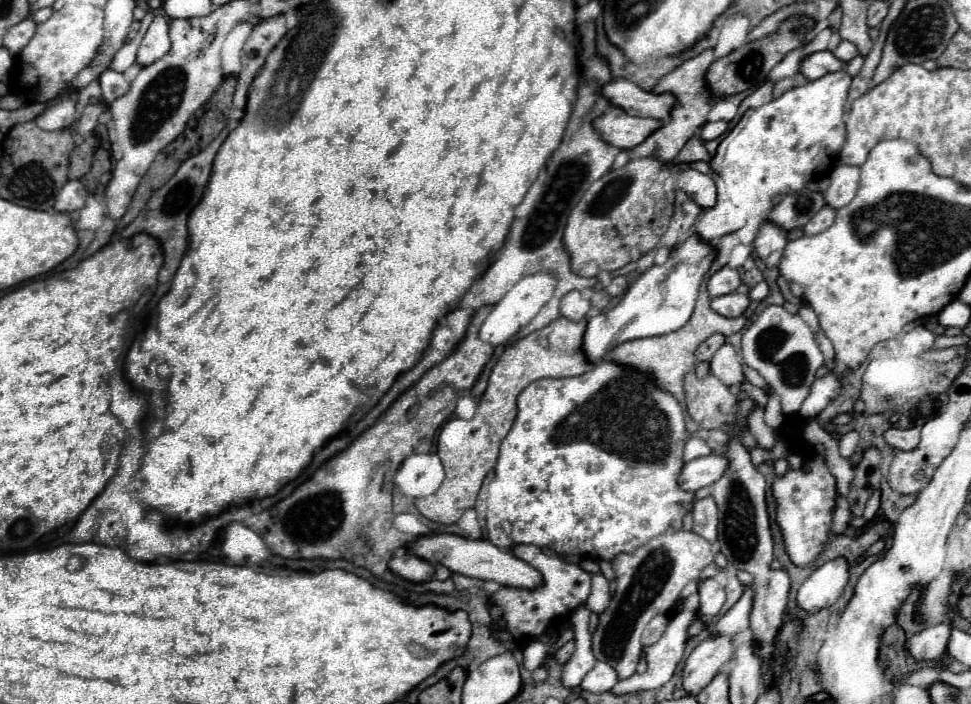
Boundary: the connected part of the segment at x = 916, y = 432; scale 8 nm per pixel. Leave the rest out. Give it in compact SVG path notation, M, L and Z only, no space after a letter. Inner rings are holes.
M890 427L884 431L884 441L892 447L892 449L902 449L902 451L910 451L918 445L920 441L920 429L918 427L910 427L910 429L898 429L898 427Z

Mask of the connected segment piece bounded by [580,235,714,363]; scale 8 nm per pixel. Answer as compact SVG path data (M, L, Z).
M690 235L676 247L676 257L670 257L664 265L648 269L618 301L614 309L606 309L596 317L588 317L588 325L582 337L582 353L588 363L600 363L602 357L624 341L656 337L678 331L684 327L694 311L696 293L714 259L714 251L708 243L702 243L698 235Z

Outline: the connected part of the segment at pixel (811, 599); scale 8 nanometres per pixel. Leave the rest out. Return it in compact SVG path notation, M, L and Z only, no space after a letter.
M846 557L826 561L824 565L816 567L802 583L796 597L798 607L806 609L806 613L818 613L818 609L834 605L848 585L848 579L850 571Z

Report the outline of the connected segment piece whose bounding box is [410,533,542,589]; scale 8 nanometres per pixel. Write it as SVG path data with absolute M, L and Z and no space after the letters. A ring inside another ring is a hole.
M430 533L420 537L416 543L410 545L418 557L430 561L430 563L442 563L452 573L462 573L468 577L484 579L484 581L496 581L504 587L516 587L516 589L536 589L542 585L542 575L538 569L528 565L526 561L514 557L512 551L500 549L492 545L486 539L466 539L460 535L448 535L448 533Z

